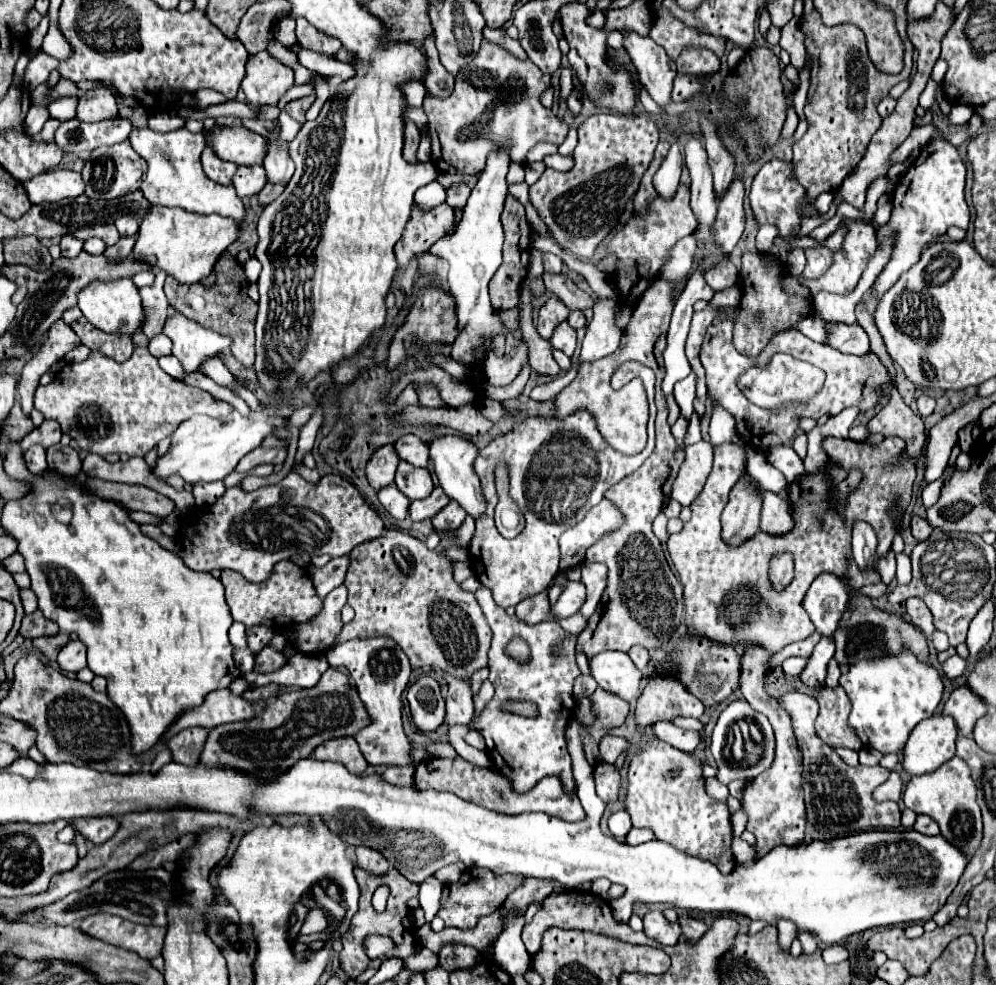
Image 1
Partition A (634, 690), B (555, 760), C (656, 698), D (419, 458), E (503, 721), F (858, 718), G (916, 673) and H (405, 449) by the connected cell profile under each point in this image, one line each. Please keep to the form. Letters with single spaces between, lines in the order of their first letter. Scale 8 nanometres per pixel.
A
B E
C
D H
F G

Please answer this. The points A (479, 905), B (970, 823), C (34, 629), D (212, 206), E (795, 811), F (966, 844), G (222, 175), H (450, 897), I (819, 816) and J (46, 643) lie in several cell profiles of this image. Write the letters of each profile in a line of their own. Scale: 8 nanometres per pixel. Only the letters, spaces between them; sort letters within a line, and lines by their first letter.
A H
B F
C
D
E
G
I
J

